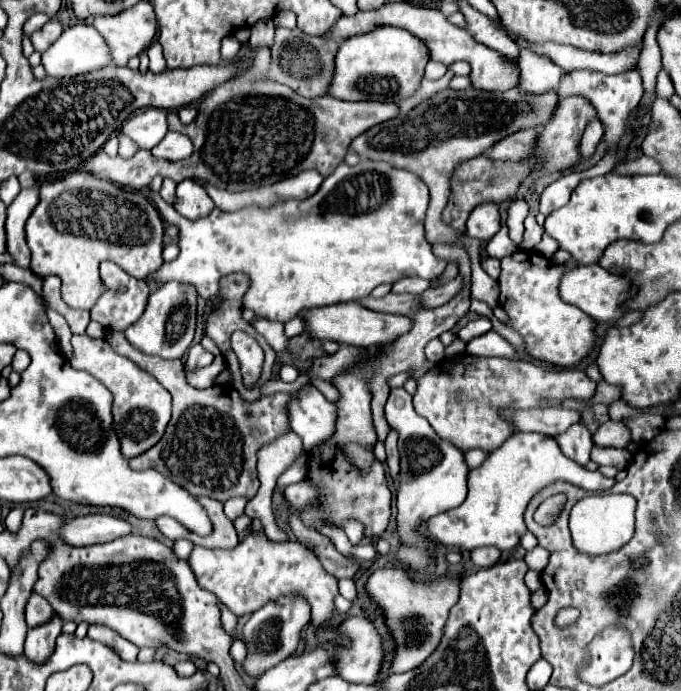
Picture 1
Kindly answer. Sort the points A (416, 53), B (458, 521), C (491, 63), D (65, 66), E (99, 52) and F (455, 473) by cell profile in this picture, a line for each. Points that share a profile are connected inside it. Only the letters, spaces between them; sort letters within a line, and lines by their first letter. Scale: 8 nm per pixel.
A
B
C
D E
F

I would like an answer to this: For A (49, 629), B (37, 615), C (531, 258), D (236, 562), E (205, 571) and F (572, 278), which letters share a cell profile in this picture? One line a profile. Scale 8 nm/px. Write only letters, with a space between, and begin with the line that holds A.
A
B
C
D E
F

